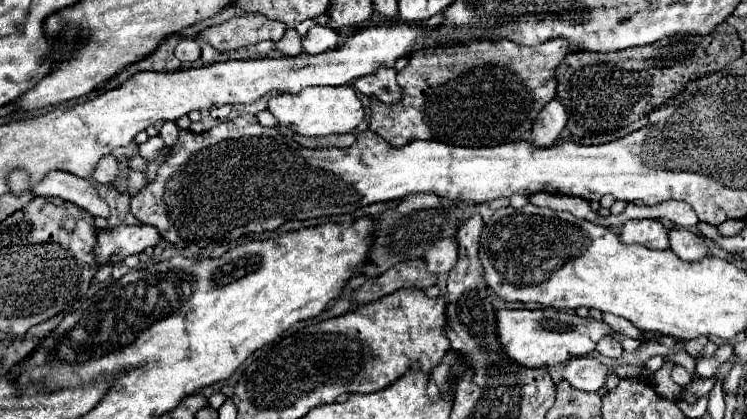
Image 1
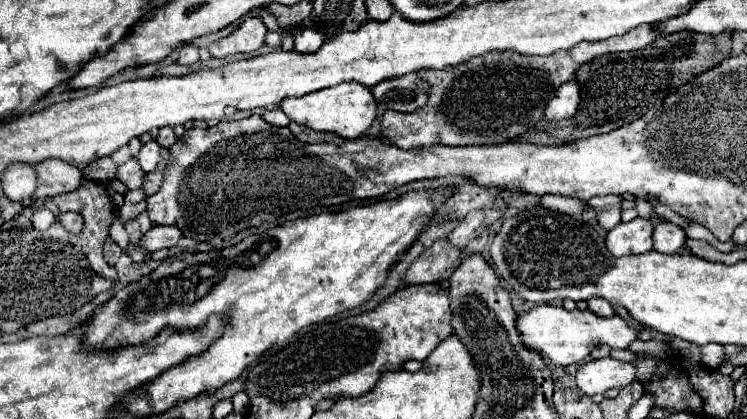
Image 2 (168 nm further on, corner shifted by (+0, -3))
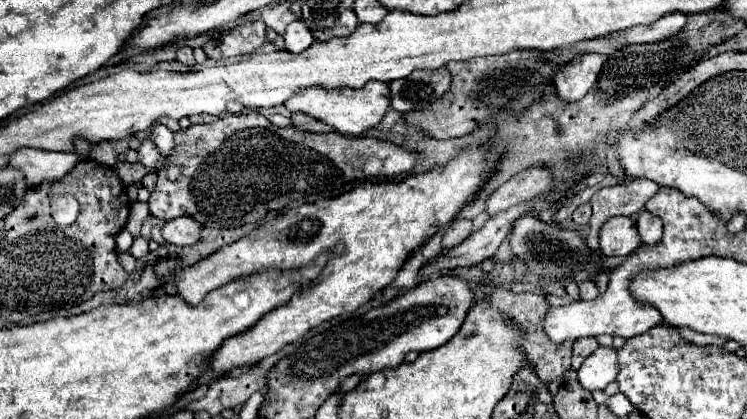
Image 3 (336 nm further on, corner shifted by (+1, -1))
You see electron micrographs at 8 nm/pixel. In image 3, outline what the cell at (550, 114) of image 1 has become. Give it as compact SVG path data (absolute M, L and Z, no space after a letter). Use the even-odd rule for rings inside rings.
M584 54L568 62L560 74L554 76L554 88L562 102L582 100L594 86L602 66L606 62L604 54Z

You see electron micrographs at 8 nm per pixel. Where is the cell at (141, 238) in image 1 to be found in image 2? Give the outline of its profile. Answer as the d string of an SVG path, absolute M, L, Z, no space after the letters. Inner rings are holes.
M153 226L143 240L139 242L139 246L143 246L149 252L155 252L159 248L171 248L177 244L177 240L181 238L181 230L177 226Z

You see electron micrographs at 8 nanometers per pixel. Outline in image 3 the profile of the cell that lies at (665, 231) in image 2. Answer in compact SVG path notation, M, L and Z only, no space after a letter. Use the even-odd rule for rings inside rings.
M644 212L644 214L640 214L640 218L636 220L636 226L638 226L638 230L640 230L640 236L642 236L642 242L644 242L644 244L654 246L656 242L660 242L662 232L664 232L664 224L660 222L660 218L656 218L656 216L650 214L650 212Z

